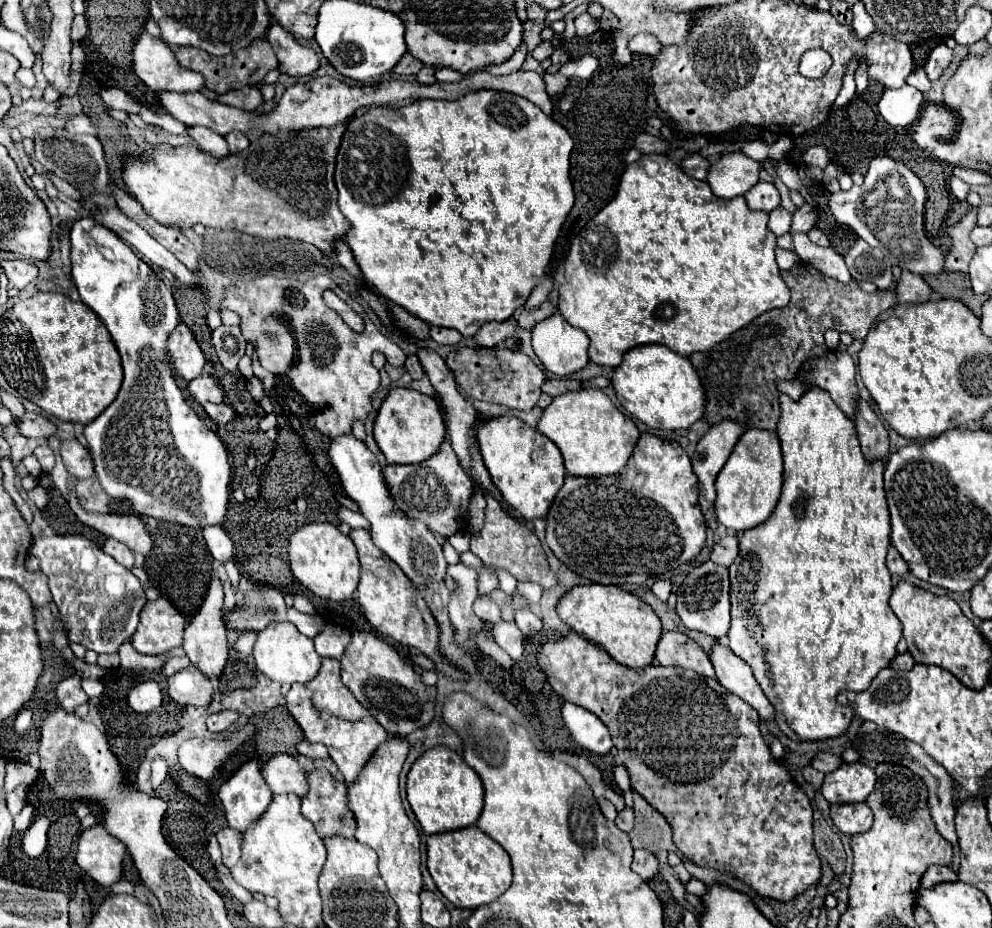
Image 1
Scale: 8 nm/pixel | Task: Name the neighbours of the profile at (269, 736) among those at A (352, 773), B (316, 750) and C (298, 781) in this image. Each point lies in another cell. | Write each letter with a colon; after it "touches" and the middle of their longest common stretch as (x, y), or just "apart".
A: touches (296, 721)
B: touches (297, 744)
C: touches (279, 752)

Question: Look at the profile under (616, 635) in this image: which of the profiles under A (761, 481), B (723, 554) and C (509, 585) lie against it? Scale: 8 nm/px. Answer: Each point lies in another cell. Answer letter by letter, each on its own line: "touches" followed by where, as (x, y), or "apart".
A: apart
B: apart
C: apart

